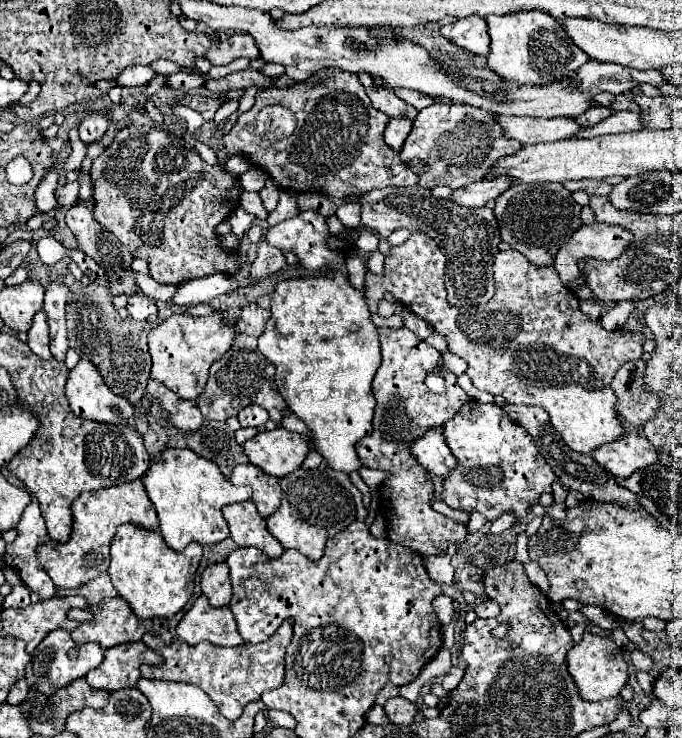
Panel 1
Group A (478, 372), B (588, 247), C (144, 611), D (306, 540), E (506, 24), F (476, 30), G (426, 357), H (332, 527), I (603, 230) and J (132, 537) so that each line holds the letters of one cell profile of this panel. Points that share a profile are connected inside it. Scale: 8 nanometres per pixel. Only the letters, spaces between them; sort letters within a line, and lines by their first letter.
A
B I
C J
D H
E
F
G

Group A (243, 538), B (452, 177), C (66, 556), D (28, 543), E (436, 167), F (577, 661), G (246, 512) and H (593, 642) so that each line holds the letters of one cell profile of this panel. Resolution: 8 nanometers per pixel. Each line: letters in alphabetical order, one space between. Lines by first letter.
A G
B E
C
D
F H

